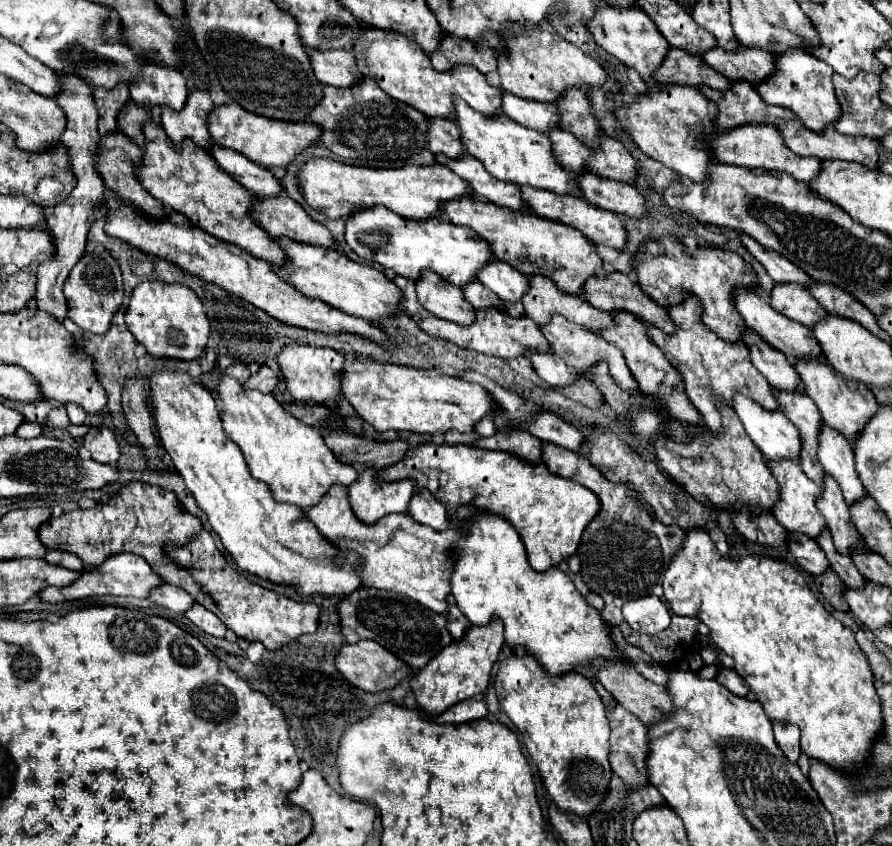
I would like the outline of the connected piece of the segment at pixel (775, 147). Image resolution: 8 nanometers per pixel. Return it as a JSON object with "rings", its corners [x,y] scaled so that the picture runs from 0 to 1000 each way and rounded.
{"rings":[[[834,148],[825,150],[816,157],[805,157],[803,164],[798,167],[798,178],[805,190],[816,193],[816,195],[827,195],[827,197],[852,197],[859,202],[872,202],[890,209],[892,214],[908,216],[915,207],[919,207],[919,188],[913,186],[897,186],[892,183],[874,162],[874,155],[870,148]]]}

